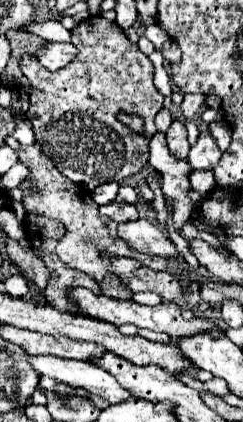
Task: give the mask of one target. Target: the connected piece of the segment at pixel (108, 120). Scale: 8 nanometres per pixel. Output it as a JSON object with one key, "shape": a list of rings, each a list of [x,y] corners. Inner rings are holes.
{"shape":[[[88,17],[80,21],[70,33],[72,45],[78,49],[78,55],[62,71],[50,73],[38,63],[36,55],[22,55],[20,69],[30,83],[30,109],[26,111],[26,117],[32,123],[36,143],[54,161],[58,171],[74,183],[92,191],[102,183],[120,183],[122,179],[136,175],[148,163],[148,143],[156,133],[154,117],[162,109],[164,97],[156,91],[152,83],[154,67],[150,59],[126,37],[126,33],[116,23],[110,23],[104,17]],[[118,113],[142,117],[144,131],[130,131],[130,127],[118,121]]]}

